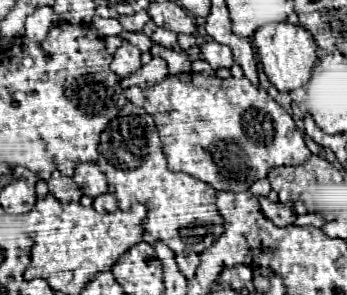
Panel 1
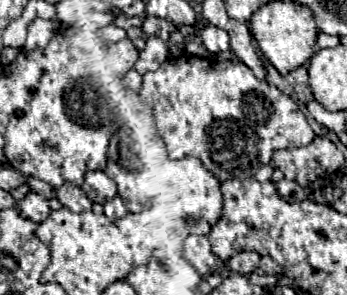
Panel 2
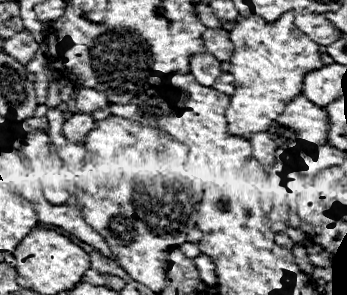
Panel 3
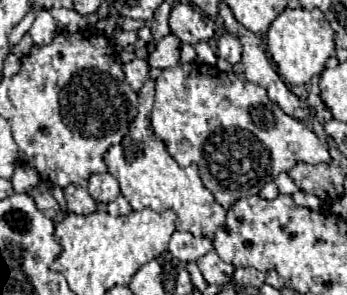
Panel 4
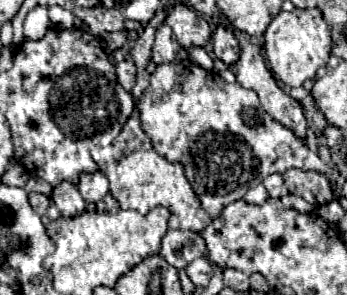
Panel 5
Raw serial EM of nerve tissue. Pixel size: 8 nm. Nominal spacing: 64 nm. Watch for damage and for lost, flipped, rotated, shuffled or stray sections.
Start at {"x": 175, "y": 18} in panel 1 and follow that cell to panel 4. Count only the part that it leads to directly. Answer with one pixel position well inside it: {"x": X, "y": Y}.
{"x": 186, "y": 23}

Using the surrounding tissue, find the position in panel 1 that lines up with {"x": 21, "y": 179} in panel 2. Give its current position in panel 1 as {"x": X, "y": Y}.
{"x": 13, "y": 169}

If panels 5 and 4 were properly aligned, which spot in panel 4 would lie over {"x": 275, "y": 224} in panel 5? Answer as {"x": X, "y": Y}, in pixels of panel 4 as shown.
{"x": 288, "y": 220}

